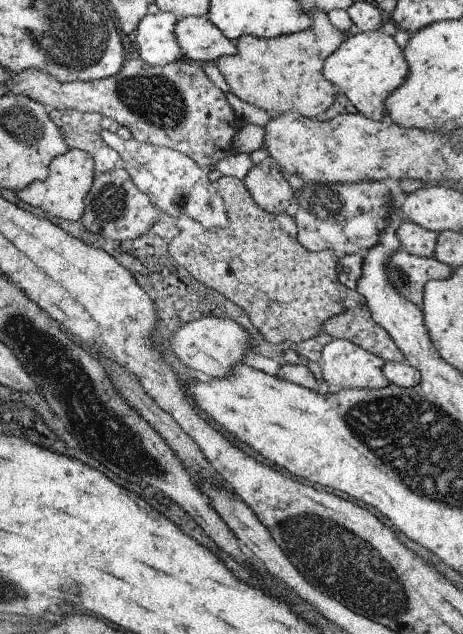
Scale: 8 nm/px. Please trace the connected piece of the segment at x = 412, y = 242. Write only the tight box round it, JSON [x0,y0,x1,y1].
[396,221,438,258]

